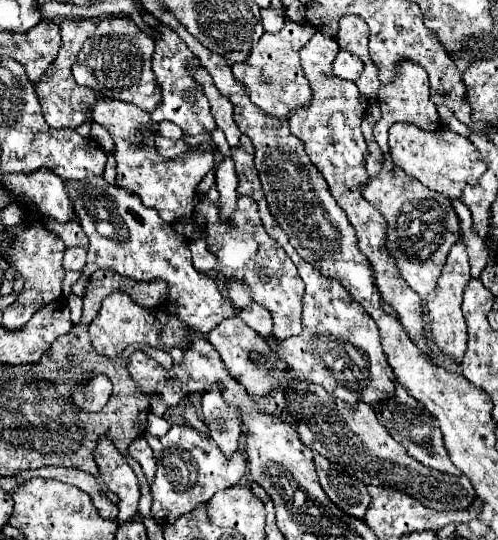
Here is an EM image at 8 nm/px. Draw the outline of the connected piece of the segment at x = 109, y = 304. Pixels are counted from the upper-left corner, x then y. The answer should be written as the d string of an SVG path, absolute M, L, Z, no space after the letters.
M121 291L111 293L109 297L105 297L99 315L89 325L91 343L93 343L95 351L99 355L105 355L105 357L117 357L123 349L127 349L133 343L151 345L151 347L159 347L159 349L165 349L167 345L185 347L187 333L189 333L189 327L181 319L177 319L177 317L161 317L161 309L159 307L155 307L153 311L145 311L143 307L135 305Z

